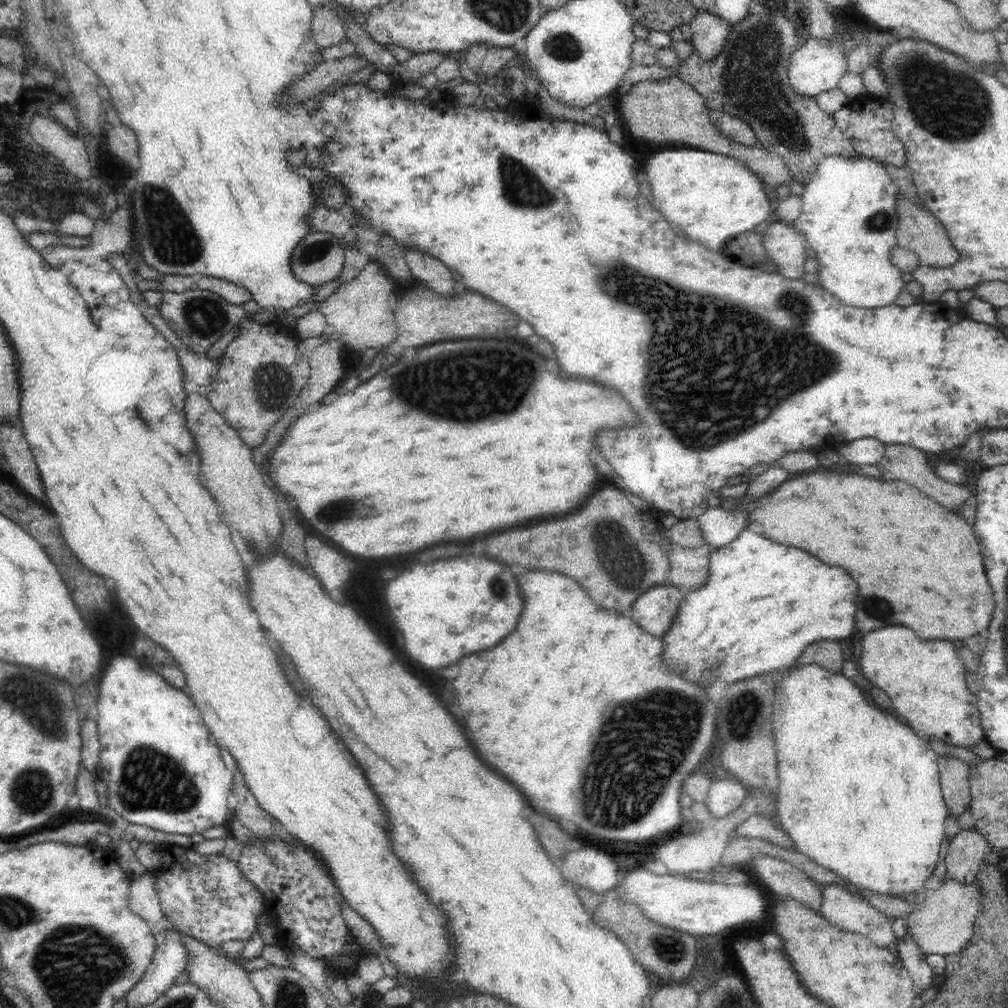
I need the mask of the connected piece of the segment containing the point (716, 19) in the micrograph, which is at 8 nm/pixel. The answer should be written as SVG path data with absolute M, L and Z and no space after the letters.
M699 11L685 28L692 42L693 50L702 62L713 59L724 46L731 28L728 21L716 14Z

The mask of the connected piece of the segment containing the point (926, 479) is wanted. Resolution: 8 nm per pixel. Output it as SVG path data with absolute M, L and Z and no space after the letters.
M888 445L884 458L877 464L877 468L884 478L888 480L901 480L905 484L916 488L926 497L930 497L934 502L945 506L950 512L960 515L962 506L968 502L968 498L975 497L976 491L969 491L969 488L960 487L946 483L938 478L928 466L926 456L919 449L914 449L905 445Z

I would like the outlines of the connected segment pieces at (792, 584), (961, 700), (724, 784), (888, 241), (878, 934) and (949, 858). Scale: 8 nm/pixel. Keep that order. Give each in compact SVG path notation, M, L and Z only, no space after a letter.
M746 527L730 544L711 552L707 566L706 582L701 587L683 591L683 597L679 600L677 610L667 631L660 636L663 668L679 674L684 682L689 682L705 690L718 680L721 680L724 684L732 685L774 670L783 673L790 668L794 668L794 664L798 662L798 658L802 656L802 652L810 644L821 640L842 640L848 634L852 634L852 630L854 630L854 626L852 626L854 624L854 596L850 596L850 594L856 594L856 586L842 570L832 570L832 568L820 564L818 560L812 560L812 556L808 556L804 552L772 544L769 540L762 538L761 534L756 534Z
M888 626L888 628L876 630L876 632L864 634L861 646L861 672L866 674L865 677L874 686L888 692L888 696L894 702L892 707L896 708L896 712L914 728L918 737L928 740L928 737L931 736L944 743L964 747L972 747L983 741L977 697L966 688L962 662L958 658L958 652L954 650L954 646L948 640L922 642L906 626Z
M735 778L712 780L702 804L709 810L711 818L722 820L734 814L742 806L742 802L746 800L746 794L747 789Z
M828 155L820 159L817 169L811 176L811 179L807 182L802 197L802 214L792 222L794 227L808 239L808 244L812 247L817 254L819 259L819 282L822 284L823 288L828 292L831 292L841 303L851 307L864 307L866 309L871 308L882 308L883 306L888 306L896 300L896 296L900 294L903 290L903 284L905 283L906 277L899 271L897 267L892 264L890 258L890 251L897 245L897 234L900 229L901 224L900 217L898 217L898 211L896 211L896 206L898 206L898 198L900 196L899 188L892 181L890 173L886 171L886 166L884 163L873 159L872 157L862 157L862 156L850 156L844 157L842 155Z
M832 883L821 888L823 892L821 915L832 927L852 934L866 935L876 946L892 949L892 942L896 939L891 926L892 919L886 917L882 911L873 908L867 898L856 897L846 887Z
M975 828L960 829L949 843L949 850L945 858L947 878L960 883L971 883L988 854L994 848Z

